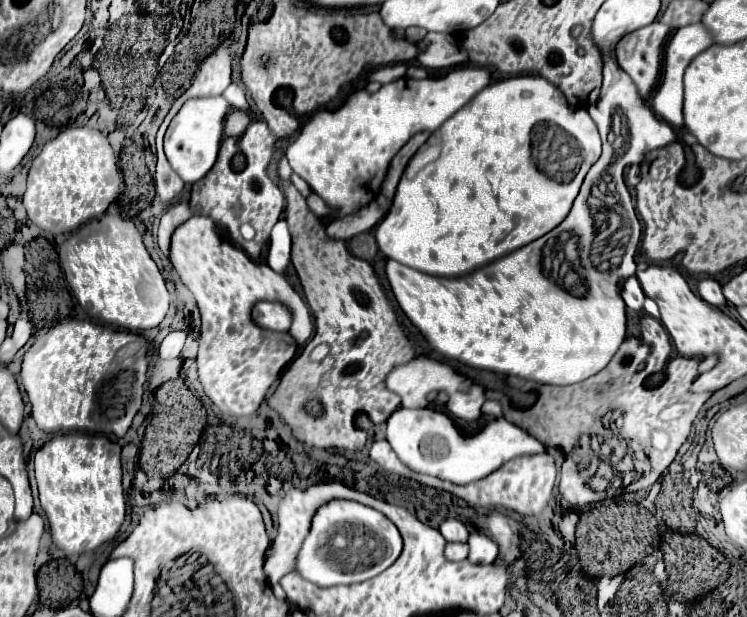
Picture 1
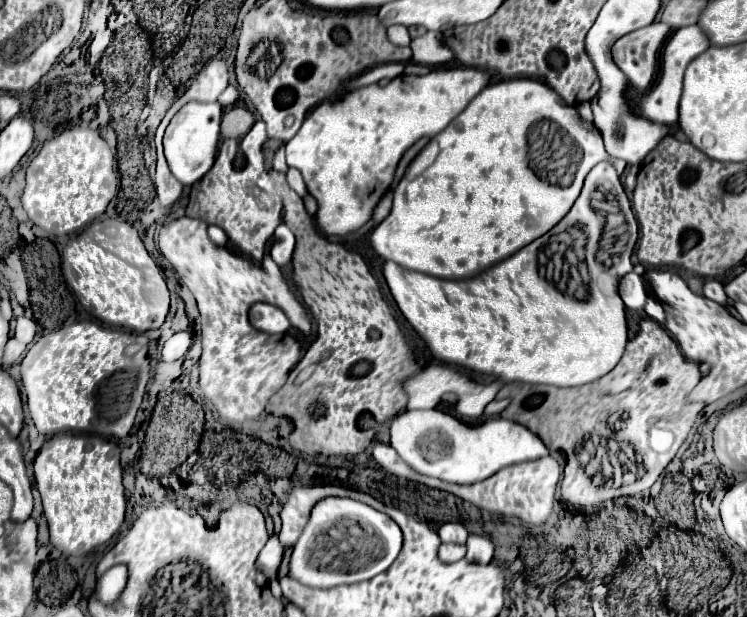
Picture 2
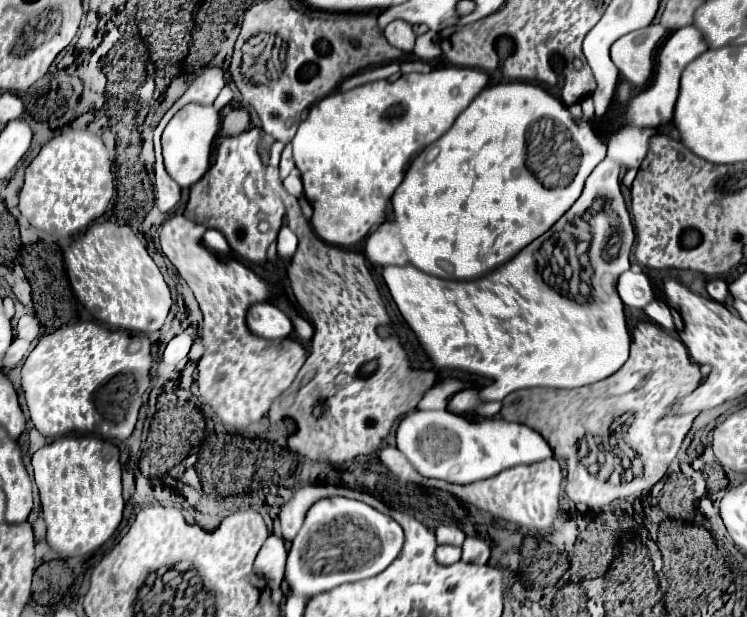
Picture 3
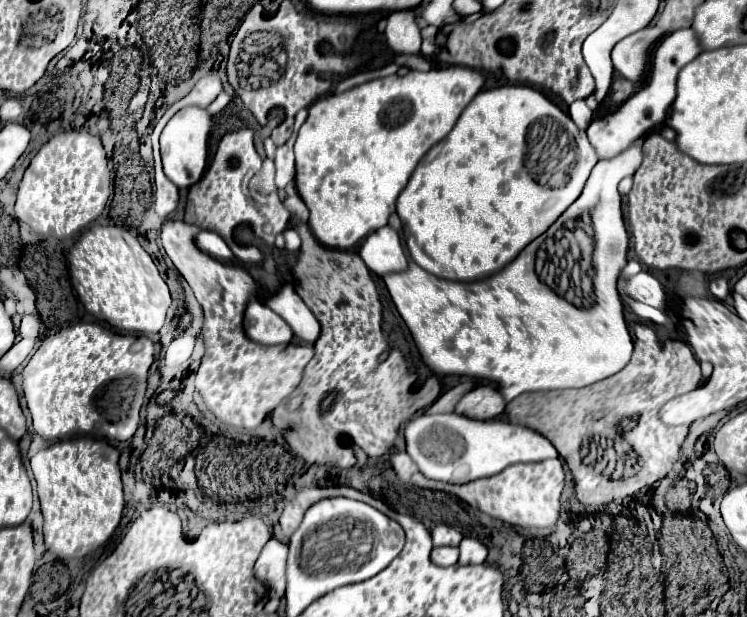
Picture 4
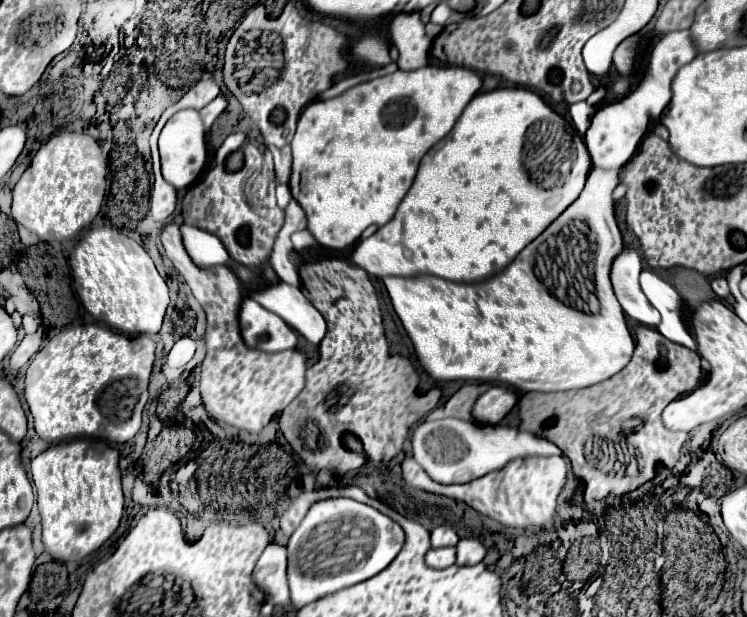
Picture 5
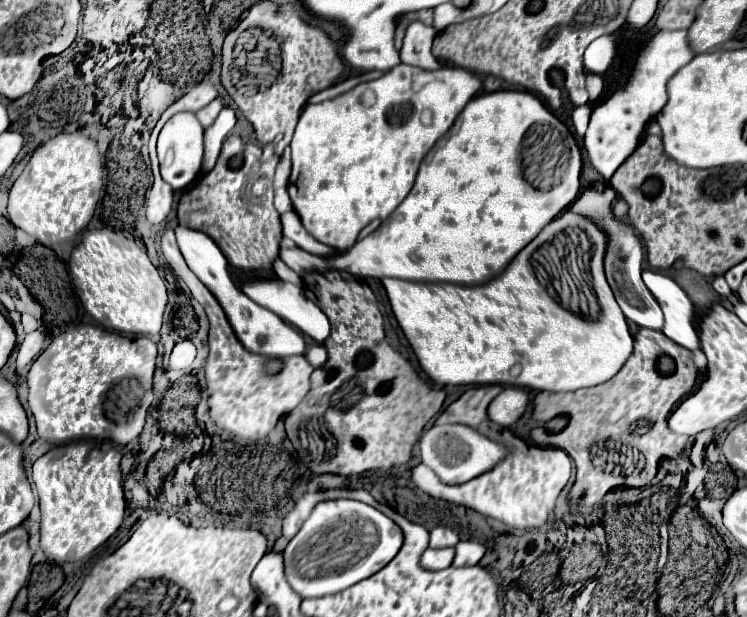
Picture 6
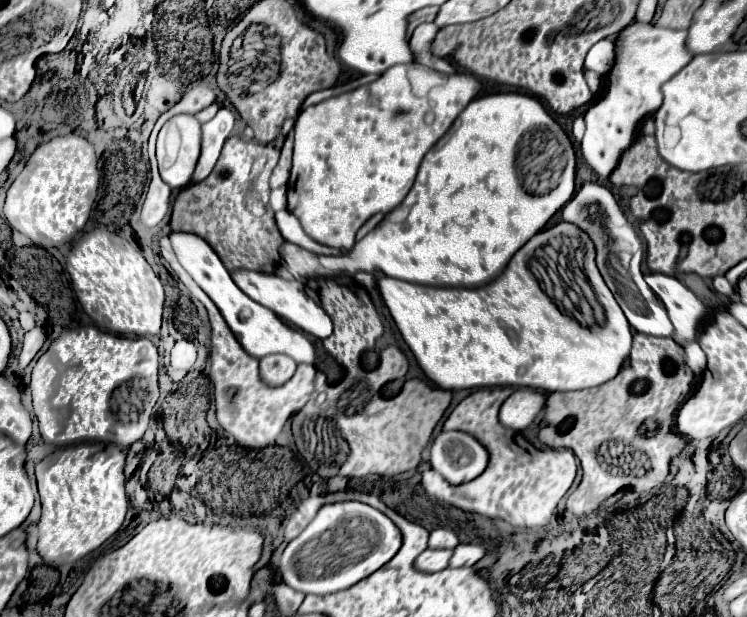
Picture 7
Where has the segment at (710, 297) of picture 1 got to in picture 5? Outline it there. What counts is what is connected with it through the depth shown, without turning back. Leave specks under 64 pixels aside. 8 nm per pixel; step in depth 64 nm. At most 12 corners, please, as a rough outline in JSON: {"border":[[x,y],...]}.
{"border":[[724,276],[712,280],[712,290],[718,298],[730,296]]}

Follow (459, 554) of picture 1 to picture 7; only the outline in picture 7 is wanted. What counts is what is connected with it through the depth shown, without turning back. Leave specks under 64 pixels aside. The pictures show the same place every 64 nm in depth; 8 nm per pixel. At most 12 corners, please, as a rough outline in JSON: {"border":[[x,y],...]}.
{"border":[[426,548],[414,562],[422,572],[440,572],[452,550]]}

